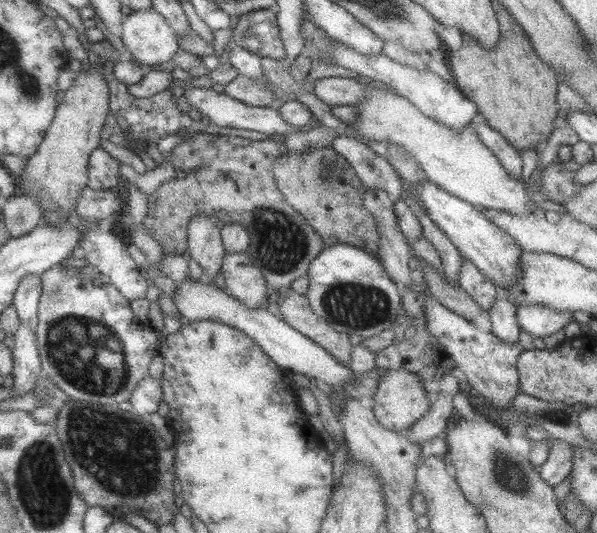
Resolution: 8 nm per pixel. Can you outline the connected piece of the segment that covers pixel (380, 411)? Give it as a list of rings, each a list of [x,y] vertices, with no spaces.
[[[405,369],[386,370],[382,372],[377,390],[373,395],[374,404],[371,408],[375,420],[388,431],[399,432],[411,427],[420,419],[420,416],[428,413],[430,403],[425,400],[425,391],[420,378],[415,373],[408,373]]]

